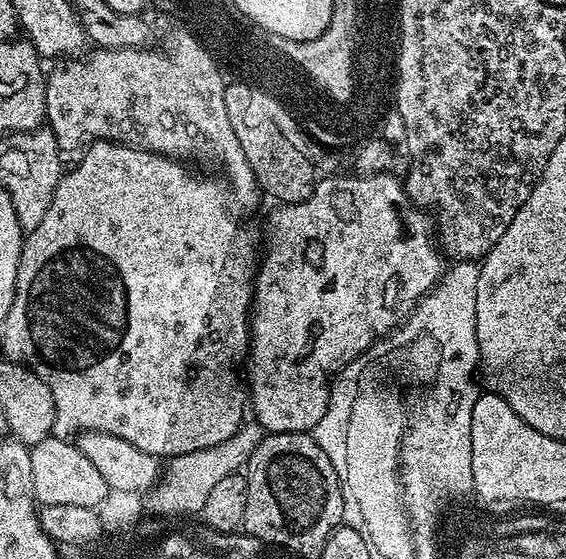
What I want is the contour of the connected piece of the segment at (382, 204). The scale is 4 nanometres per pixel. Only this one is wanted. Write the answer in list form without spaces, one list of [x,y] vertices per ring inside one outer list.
[[[386,172],[377,173],[374,175],[367,175],[362,178],[364,180],[363,182],[355,181],[351,185],[351,189],[355,194],[352,195],[351,198],[348,199],[345,194],[342,193],[341,190],[338,189],[337,186],[334,185],[334,180],[331,179],[323,179],[318,182],[315,186],[315,194],[311,196],[308,201],[303,201],[300,203],[300,205],[283,205],[282,207],[276,208],[279,209],[276,211],[275,214],[272,215],[271,218],[267,221],[267,258],[262,258],[261,264],[258,266],[257,272],[253,278],[253,312],[250,314],[249,317],[249,358],[251,357],[252,365],[251,365],[251,389],[249,385],[249,405],[251,408],[251,405],[253,408],[255,408],[255,413],[257,416],[258,424],[262,425],[264,430],[273,432],[273,433],[305,433],[308,431],[311,431],[314,429],[316,423],[321,419],[324,411],[324,406],[321,404],[323,402],[326,402],[329,397],[329,389],[327,385],[327,373],[333,373],[333,375],[338,374],[341,369],[345,365],[348,364],[348,362],[351,362],[356,357],[358,357],[359,354],[365,352],[374,342],[383,337],[384,335],[387,335],[391,333],[393,329],[397,325],[400,324],[401,317],[395,312],[399,309],[399,292],[403,289],[403,305],[405,307],[404,310],[410,311],[416,306],[416,302],[419,302],[422,300],[423,297],[427,296],[428,293],[431,292],[432,289],[435,288],[436,285],[439,284],[441,280],[441,272],[439,273],[439,257],[441,258],[441,253],[438,248],[433,244],[432,238],[431,241],[429,238],[427,238],[427,225],[429,229],[429,221],[426,216],[420,210],[414,208],[414,207],[407,207],[407,210],[403,213],[403,225],[401,222],[399,222],[399,213],[397,210],[395,210],[395,204],[398,203],[400,200],[401,202],[404,200],[405,197],[405,190],[401,184],[400,178],[397,176],[391,177],[392,175],[388,175]]]

